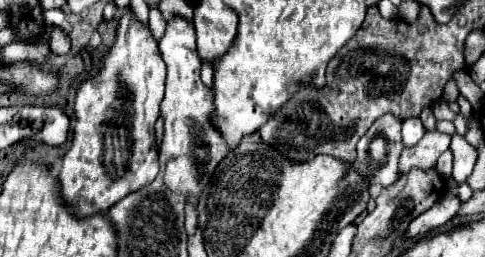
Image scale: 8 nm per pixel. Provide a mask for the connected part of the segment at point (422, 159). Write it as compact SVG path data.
M430 130L424 134L424 138L410 148L404 148L402 160L400 160L400 174L408 172L410 168L430 168L430 164L436 164L436 160L450 148L452 136Z

